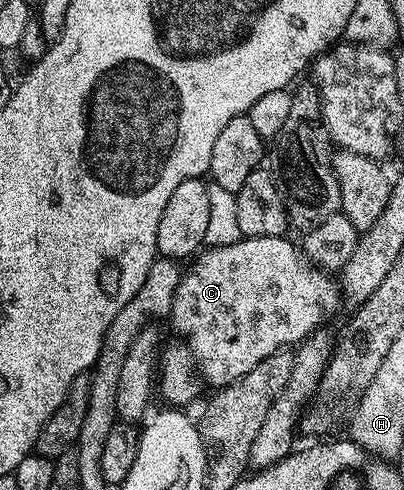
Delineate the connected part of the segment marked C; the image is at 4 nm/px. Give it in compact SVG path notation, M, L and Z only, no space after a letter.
M245 236L236 244L228 244L227 246L212 246L203 249L201 253L193 259L194 267L183 273L182 282L178 286L178 291L174 297L174 303L170 309L169 321L174 322L174 326L179 330L181 337L187 346L194 352L194 357L200 363L200 373L207 383L210 382L214 388L229 386L240 376L244 376L248 372L252 372L252 368L256 368L256 364L260 364L260 360L268 360L268 356L272 356L277 350L285 350L287 348L297 347L306 341L315 330L323 325L325 318L330 318L338 310L338 290L340 294L340 286L337 281L334 282L329 273L321 265L315 264L301 249L298 250L294 246L290 246L289 237L283 236L260 236L259 238L247 238Z

